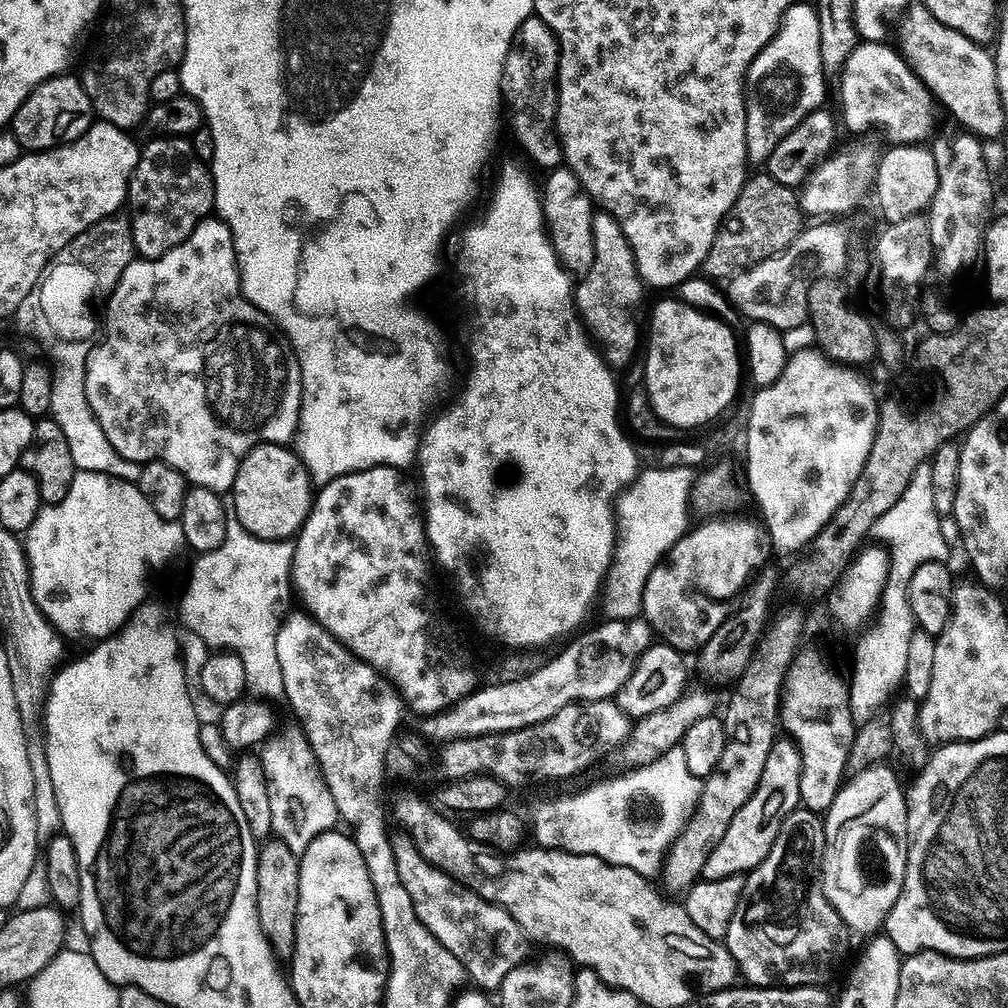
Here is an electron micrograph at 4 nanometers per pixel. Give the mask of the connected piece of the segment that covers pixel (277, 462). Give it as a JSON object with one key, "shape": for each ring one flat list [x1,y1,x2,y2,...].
{"shape":[[259,443,246,453,240,463,232,487,230,508,234,519,242,522,242,526,251,536,263,540,287,541,299,533,308,515,312,513,314,481,308,467,301,462,299,455,290,449,291,447,283,444]]}

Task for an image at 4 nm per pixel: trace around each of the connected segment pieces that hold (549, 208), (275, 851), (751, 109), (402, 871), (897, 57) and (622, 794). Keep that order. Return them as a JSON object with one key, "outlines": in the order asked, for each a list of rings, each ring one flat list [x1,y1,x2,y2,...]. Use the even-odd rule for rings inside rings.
{"outlines":[[[566,166,553,169,542,184,542,202,544,206,544,222,552,237,554,251,560,255,560,262,569,273,587,274,594,260,594,234,592,233,592,217,594,201,585,189,576,188,578,178]],[[279,838,261,843,256,857,258,862,258,922,277,961,291,961,296,950,296,924,299,918,300,861]],[[794,2,786,10,780,28,776,31,776,36,759,52,751,67,748,68,747,81,750,83,750,95,746,100,748,105,746,140,748,154,753,161,767,161,774,146,778,146,778,142,782,142,782,138,786,138,786,134,790,134,790,130,794,130,794,126,798,126,798,122,802,122,802,118,806,118,823,105,820,103,824,100,824,79,826,79,826,73,820,53,818,14,811,3]],[[397,835,392,841,392,849,402,884,409,891,415,913,426,930,430,930,430,934,434,934,434,938,438,938,438,942,442,942,442,946,446,946,446,950,450,950,450,954,458,958,467,979,473,980,477,989,499,989,502,978,506,978,506,974,529,959,530,941,518,922,514,922,514,918,510,918,510,914,506,914,506,910,502,910,497,904,488,903,478,893,459,884,453,876,446,875,426,862,426,858,422,858,407,835]],[[860,42,838,73,842,124,852,132,881,128,896,144,920,144,928,136,930,93,904,56,888,42]],[[679,746,667,750,656,761,633,769,633,772,624,772,621,776,610,777,609,780,600,780,581,792,542,801,532,812,532,824,530,820,531,835,532,832,536,835,535,843,542,848,590,854,611,864,626,866,643,876,655,877,655,872,657,875,661,871,668,849,672,847,698,806,702,780,701,777,690,774,690,766,686,766,686,754]]]}

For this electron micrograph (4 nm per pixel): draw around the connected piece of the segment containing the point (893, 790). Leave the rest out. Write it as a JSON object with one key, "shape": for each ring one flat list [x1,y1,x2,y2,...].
{"shape":[[878,763,871,768,862,769,861,772,849,775,846,782,841,784,834,802,822,816,824,822,824,893,830,902,830,906,834,906,834,910,838,910,838,914,844,919,844,925,853,933,876,934,883,929,894,902,898,902,898,894,902,894,902,886,906,878,906,866,908,865,908,801,902,784,900,788,899,778,890,769,884,767,886,766,883,763]]}

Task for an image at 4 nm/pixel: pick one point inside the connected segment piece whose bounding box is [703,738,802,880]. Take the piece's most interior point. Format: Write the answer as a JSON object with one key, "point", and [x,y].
{"point":[756,827]}

